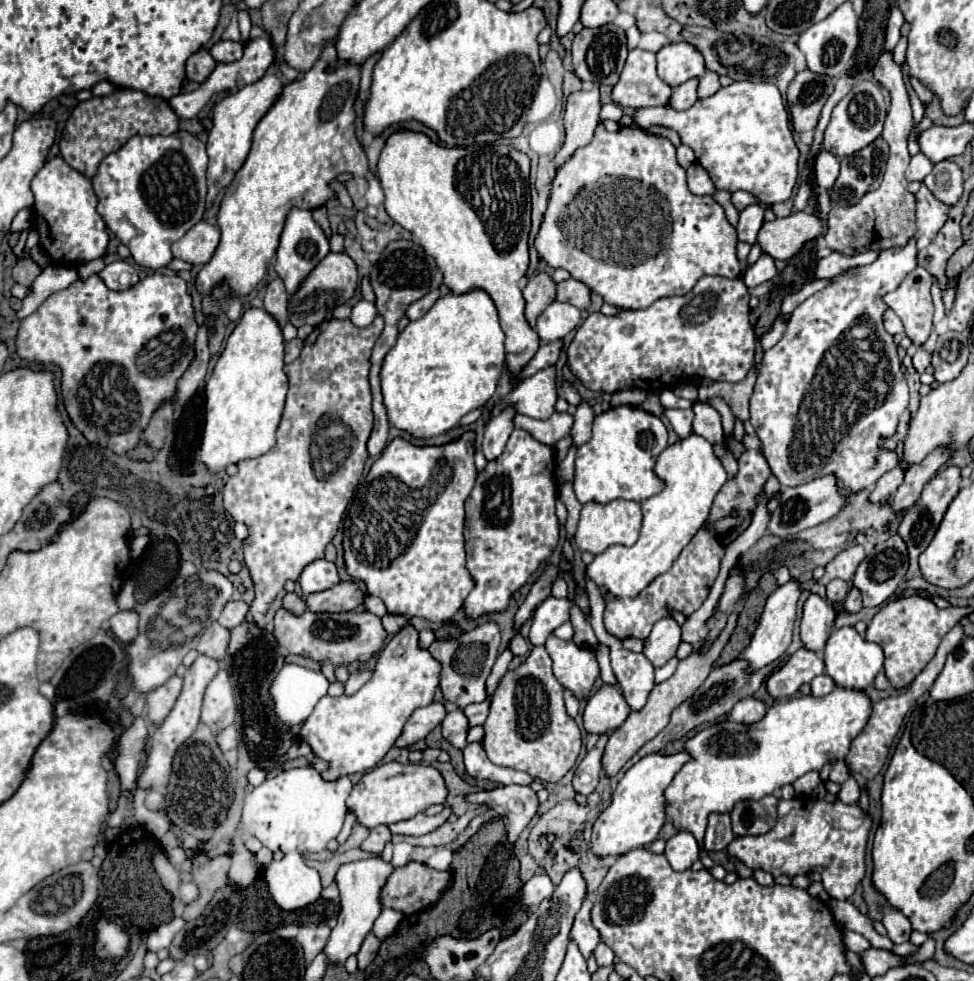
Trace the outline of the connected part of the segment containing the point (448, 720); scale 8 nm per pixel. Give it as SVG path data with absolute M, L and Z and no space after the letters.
M456 709L444 717L442 735L456 749L466 747L466 733L468 733L468 725L466 725L466 715L462 713L462 709Z

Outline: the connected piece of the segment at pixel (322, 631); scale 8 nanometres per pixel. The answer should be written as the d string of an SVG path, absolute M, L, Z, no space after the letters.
M280 609L274 619L274 635L278 643L294 655L306 655L314 661L330 659L334 665L348 665L352 661L366 663L384 643L386 631L380 617L362 611L362 613L310 613L304 611L300 617Z

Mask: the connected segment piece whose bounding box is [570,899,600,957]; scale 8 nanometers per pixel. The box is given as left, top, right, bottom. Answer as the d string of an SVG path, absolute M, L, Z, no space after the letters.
M586 899L574 919L572 933L570 933L570 937L578 943L580 953L584 957L588 957L596 949L596 945L600 943L600 933L592 927L592 921L590 921L590 909L592 909L592 901Z

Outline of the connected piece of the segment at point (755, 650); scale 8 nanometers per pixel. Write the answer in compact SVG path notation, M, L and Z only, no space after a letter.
M788 581L786 585L778 587L768 597L764 613L762 613L760 623L758 623L758 629L754 631L748 647L740 655L740 659L744 659L748 663L746 665L746 673L756 673L758 669L770 665L772 661L780 659L786 653L788 645L792 643L792 629L794 629L794 621L796 621L796 603L798 603L798 597L800 597L798 581Z

